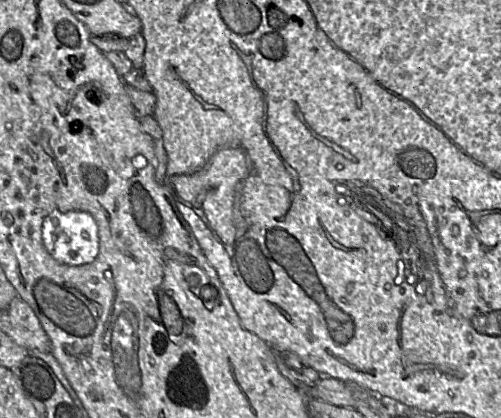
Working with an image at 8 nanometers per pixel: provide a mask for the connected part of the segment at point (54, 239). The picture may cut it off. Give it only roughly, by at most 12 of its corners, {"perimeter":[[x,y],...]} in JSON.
{"perimeter":[[85,211],[53,212],[43,242],[60,263],[99,253],[98,226]]}

